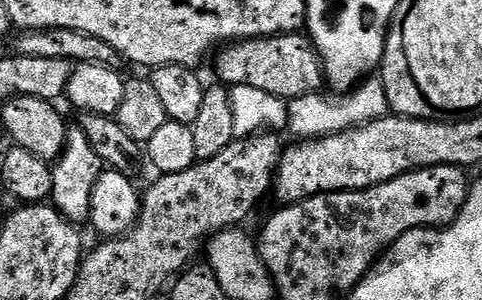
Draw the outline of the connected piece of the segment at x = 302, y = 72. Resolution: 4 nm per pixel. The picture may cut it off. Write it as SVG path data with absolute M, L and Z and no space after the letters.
M303 33L270 35L264 39L245 39L220 50L214 59L215 75L219 78L216 80L220 84L231 87L250 85L252 89L273 93L273 97L284 101L303 98L306 100L322 92L325 87L323 60L320 59L314 43Z

